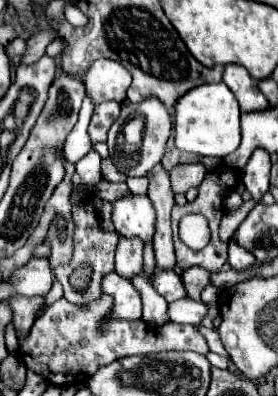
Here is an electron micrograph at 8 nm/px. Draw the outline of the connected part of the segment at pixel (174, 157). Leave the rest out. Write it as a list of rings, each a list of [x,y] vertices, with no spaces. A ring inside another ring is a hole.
[[[173,136],[169,138],[169,142],[167,142],[167,152],[165,152],[165,156],[163,156],[163,168],[167,170],[167,172],[171,172],[177,164],[185,164],[185,162],[195,162],[197,160],[197,156],[193,156],[193,154],[189,154],[189,152],[181,152],[175,144],[173,144]]]

